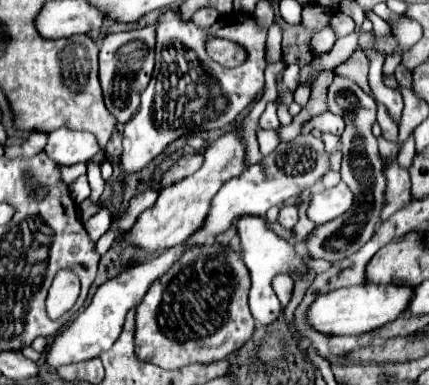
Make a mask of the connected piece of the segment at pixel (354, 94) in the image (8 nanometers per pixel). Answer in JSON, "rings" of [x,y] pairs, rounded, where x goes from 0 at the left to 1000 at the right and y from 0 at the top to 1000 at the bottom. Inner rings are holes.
{"rings":[[[779,200],[765,231],[765,278],[774,294],[788,294],[807,309],[807,335],[797,345],[797,470],[825,501],[821,543],[793,558],[788,569],[732,590],[713,631],[713,657],[723,673],[755,673],[755,678],[793,678],[821,657],[830,657],[876,600],[886,553],[895,538],[895,501],[900,501],[900,460],[895,460],[895,418],[881,397],[876,356],[867,351],[862,330],[876,314],[876,262],[839,231],[834,216],[802,200]]]}

